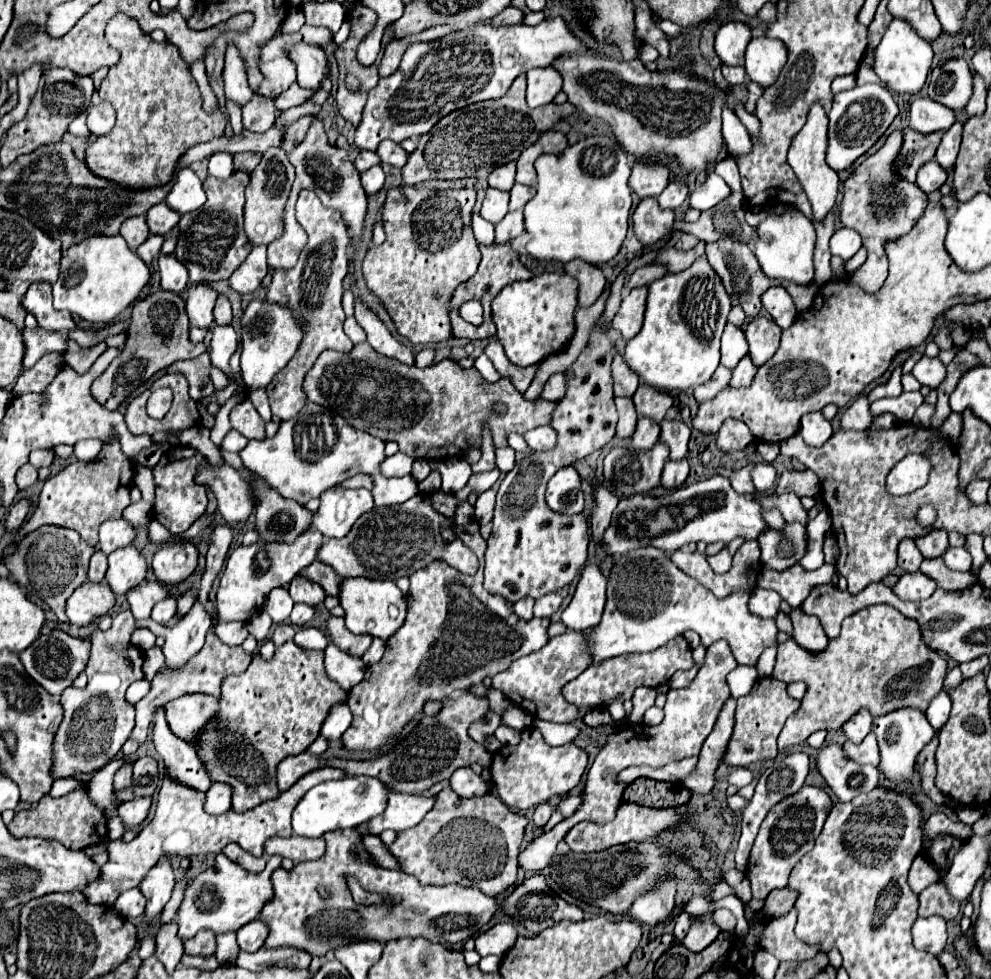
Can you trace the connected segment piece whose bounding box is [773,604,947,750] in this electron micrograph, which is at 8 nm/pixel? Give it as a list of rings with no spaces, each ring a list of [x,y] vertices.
[[[889,604],[863,608],[853,616],[849,616],[843,622],[841,634],[835,640],[831,640],[823,652],[809,652],[801,648],[793,638],[789,638],[785,644],[779,644],[773,678],[787,684],[801,680],[807,684],[807,692],[803,696],[801,708],[787,718],[785,728],[779,734],[779,750],[805,742],[817,730],[841,728],[861,708],[867,708],[871,716],[883,716],[895,712],[897,708],[917,708],[925,712],[931,700],[943,690],[945,676],[947,676],[947,660],[939,652],[929,650],[923,644],[919,624],[915,624],[911,618],[903,616]]]

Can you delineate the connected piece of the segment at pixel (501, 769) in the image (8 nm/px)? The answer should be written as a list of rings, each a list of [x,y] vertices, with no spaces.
[[[527,728],[521,732],[521,742],[517,746],[503,746],[499,752],[495,752],[489,770],[495,782],[497,796],[509,808],[527,810],[541,802],[551,800],[553,796],[565,796],[571,788],[579,784],[585,766],[587,766],[587,754],[573,742],[553,748],[545,744],[537,728]]]

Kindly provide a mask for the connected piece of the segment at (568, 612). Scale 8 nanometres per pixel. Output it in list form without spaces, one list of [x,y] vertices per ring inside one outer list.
[[[597,564],[585,566],[581,572],[581,580],[575,588],[575,594],[569,606],[561,614],[561,622],[571,630],[591,630],[599,624],[607,594],[605,594],[607,580],[601,574]]]

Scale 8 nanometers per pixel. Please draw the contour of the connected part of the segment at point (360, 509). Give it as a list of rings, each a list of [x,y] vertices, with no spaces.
[[[329,488],[321,494],[321,506],[315,512],[313,526],[327,538],[343,538],[355,520],[373,508],[373,496],[365,488]]]

